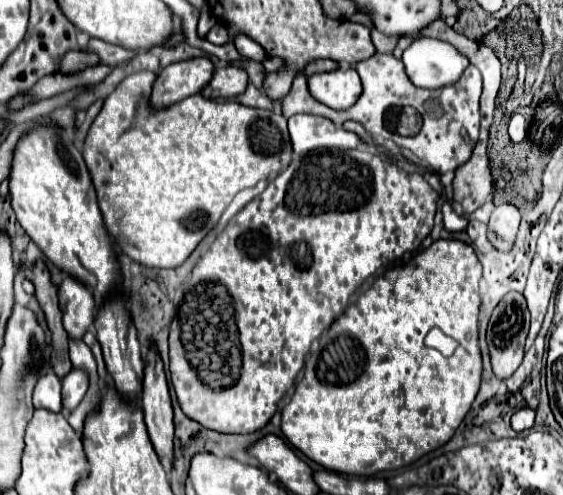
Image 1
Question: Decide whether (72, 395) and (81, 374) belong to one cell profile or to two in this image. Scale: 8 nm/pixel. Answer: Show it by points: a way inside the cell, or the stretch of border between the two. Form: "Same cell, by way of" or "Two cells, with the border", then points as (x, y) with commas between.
Same cell, by way of (72, 392)

